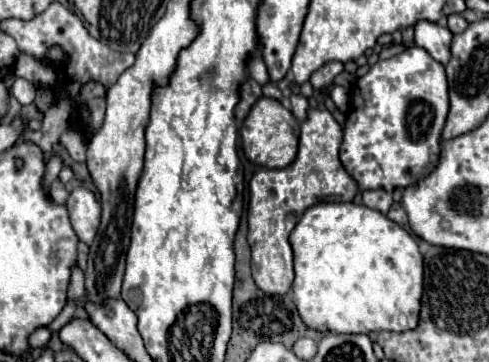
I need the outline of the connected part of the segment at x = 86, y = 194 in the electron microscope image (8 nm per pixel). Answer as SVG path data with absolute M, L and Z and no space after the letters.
M77 187L69 195L67 209L69 209L71 225L79 241L83 241L85 245L91 245L99 227L99 217L101 217L101 205L95 199L95 195L85 187Z

